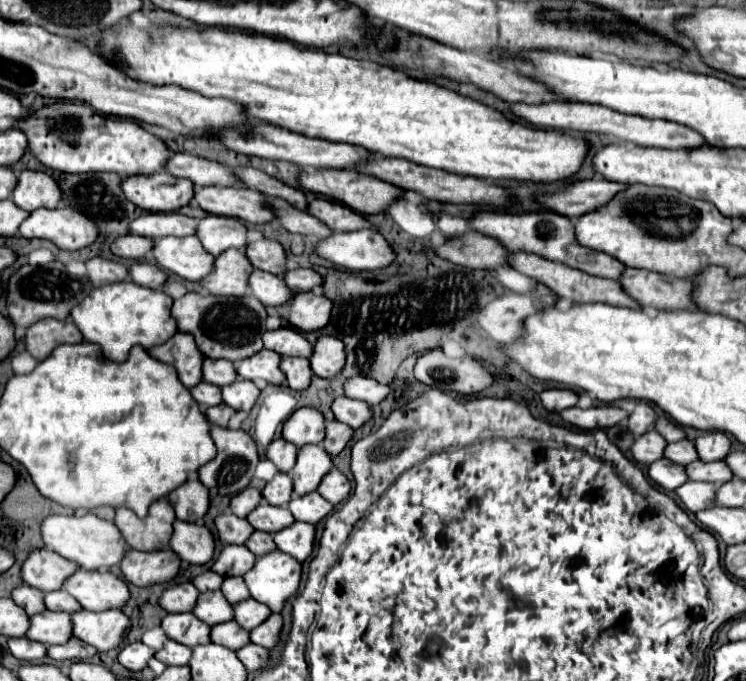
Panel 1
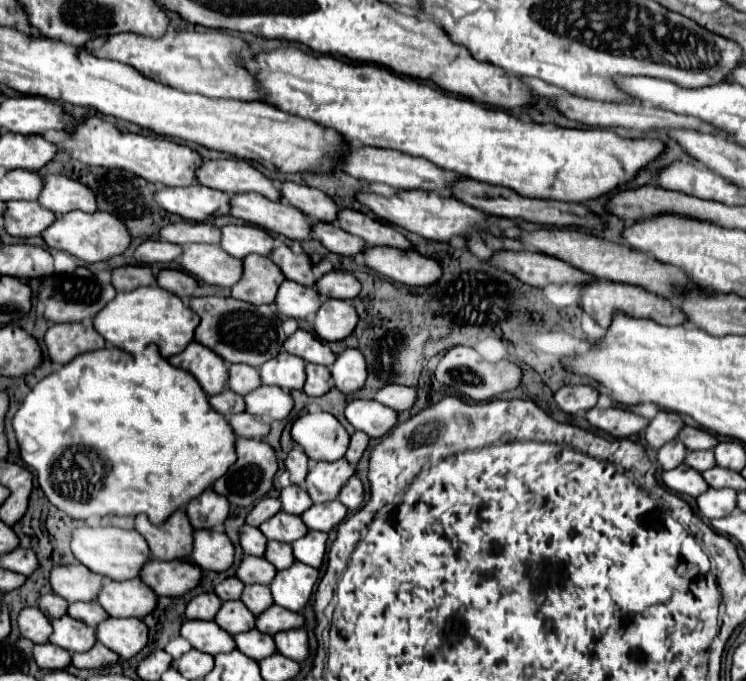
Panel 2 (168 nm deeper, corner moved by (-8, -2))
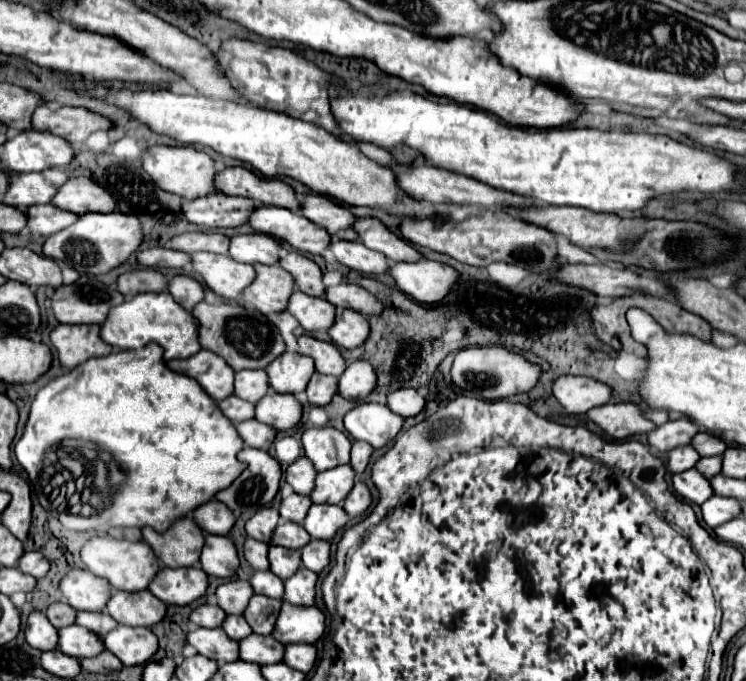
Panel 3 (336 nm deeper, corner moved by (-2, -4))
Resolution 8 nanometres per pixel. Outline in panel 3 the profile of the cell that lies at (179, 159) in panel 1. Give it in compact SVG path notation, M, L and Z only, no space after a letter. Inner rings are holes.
M226 167L220 171L216 175L216 187L226 195L248 197L262 205L278 205L294 213L300 209L296 191L288 183L260 177L258 173L244 167Z

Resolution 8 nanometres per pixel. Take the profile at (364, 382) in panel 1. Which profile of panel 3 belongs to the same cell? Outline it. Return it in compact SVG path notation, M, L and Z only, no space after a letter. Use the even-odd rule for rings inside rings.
M398 389L388 395L388 407L402 417L414 417L422 413L424 405L426 399L416 389Z

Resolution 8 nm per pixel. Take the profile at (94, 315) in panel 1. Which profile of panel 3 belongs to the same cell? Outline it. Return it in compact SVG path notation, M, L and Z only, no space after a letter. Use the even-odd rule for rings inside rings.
M168 291L162 293L140 293L132 299L126 299L124 305L118 305L110 311L110 317L104 321L102 339L118 349L142 349L148 343L158 343L164 349L164 359L186 359L196 355L202 347L198 343L198 323L192 313L182 309Z

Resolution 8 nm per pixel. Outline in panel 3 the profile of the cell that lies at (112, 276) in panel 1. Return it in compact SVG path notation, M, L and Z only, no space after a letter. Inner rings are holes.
M138 269L138 271L120 275L116 287L126 299L130 299L138 293L146 293L146 291L162 293L168 287L168 277L156 269Z

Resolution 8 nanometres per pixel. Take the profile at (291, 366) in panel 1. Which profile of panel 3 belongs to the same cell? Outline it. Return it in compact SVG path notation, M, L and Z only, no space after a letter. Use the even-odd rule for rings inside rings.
M314 373L306 387L308 403L324 407L332 401L332 397L338 393L338 377L326 377L322 373Z

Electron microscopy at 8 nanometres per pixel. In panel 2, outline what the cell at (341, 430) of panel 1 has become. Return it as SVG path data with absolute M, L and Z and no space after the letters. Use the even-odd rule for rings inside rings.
M354 431L352 437L350 437L348 451L346 451L346 455L344 455L346 461L352 463L352 465L356 465L356 463L360 461L362 453L364 453L366 447L368 447L368 441L370 441L370 437L368 437L366 433L362 433L362 431Z

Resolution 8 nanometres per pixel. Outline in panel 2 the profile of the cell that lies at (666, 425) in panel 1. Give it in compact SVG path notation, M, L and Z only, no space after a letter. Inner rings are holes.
M684 425L678 433L678 441L682 441L686 445L686 449L696 451L696 449L712 449L716 445L716 437L710 435L704 429L692 427L692 425Z

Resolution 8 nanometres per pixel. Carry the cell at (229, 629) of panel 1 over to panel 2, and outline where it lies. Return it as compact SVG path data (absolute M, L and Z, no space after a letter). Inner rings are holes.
M250 629L250 631L234 635L234 643L242 653L246 653L248 657L252 657L256 661L264 659L264 657L268 657L268 655L272 655L276 651L272 635L260 633L256 629Z

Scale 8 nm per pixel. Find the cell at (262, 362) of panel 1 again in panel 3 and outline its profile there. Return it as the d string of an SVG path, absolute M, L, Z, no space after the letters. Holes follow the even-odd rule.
M286 351L282 357L266 367L270 377L270 387L278 393L300 393L306 389L310 377L314 375L314 361L300 353Z

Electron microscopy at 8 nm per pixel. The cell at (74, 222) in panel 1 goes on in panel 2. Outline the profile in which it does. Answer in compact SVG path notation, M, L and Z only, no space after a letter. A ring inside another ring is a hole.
M102 211L64 213L64 215L56 217L56 221L50 227L44 229L42 239L48 247L66 251L66 253L70 253L70 255L74 255L86 263L106 261L114 255L120 255L130 243L130 235L128 235L128 231L124 231L124 223L120 223L120 219L116 219L114 215L108 215Z

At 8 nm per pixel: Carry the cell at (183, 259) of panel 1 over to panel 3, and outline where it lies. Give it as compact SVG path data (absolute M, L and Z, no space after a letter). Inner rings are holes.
M192 253L194 269L204 277L206 285L224 299L236 299L256 279L252 265L242 265L226 255Z

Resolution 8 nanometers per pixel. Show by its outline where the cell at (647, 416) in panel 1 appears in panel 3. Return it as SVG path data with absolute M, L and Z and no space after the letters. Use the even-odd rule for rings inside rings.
M682 417L676 421L668 421L662 427L656 427L650 435L648 435L648 443L650 447L654 447L656 451L668 453L674 447L680 445L690 445L690 441L694 439L694 435L700 431L698 425L692 425L690 419Z

